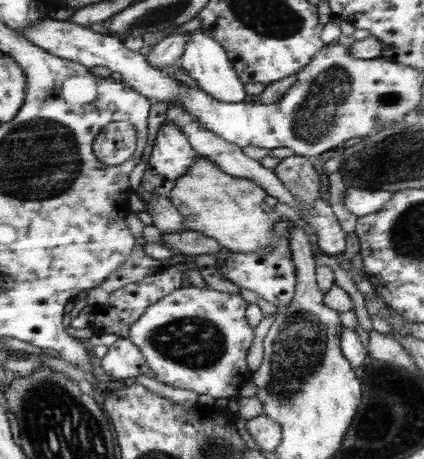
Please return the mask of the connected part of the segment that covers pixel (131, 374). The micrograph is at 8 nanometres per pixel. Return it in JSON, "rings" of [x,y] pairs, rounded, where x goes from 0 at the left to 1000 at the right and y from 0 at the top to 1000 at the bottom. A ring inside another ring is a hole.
{"rings":[[[300,734],[281,736],[238,782],[238,800],[271,828],[297,832],[347,815],[354,804],[333,763]]]}

